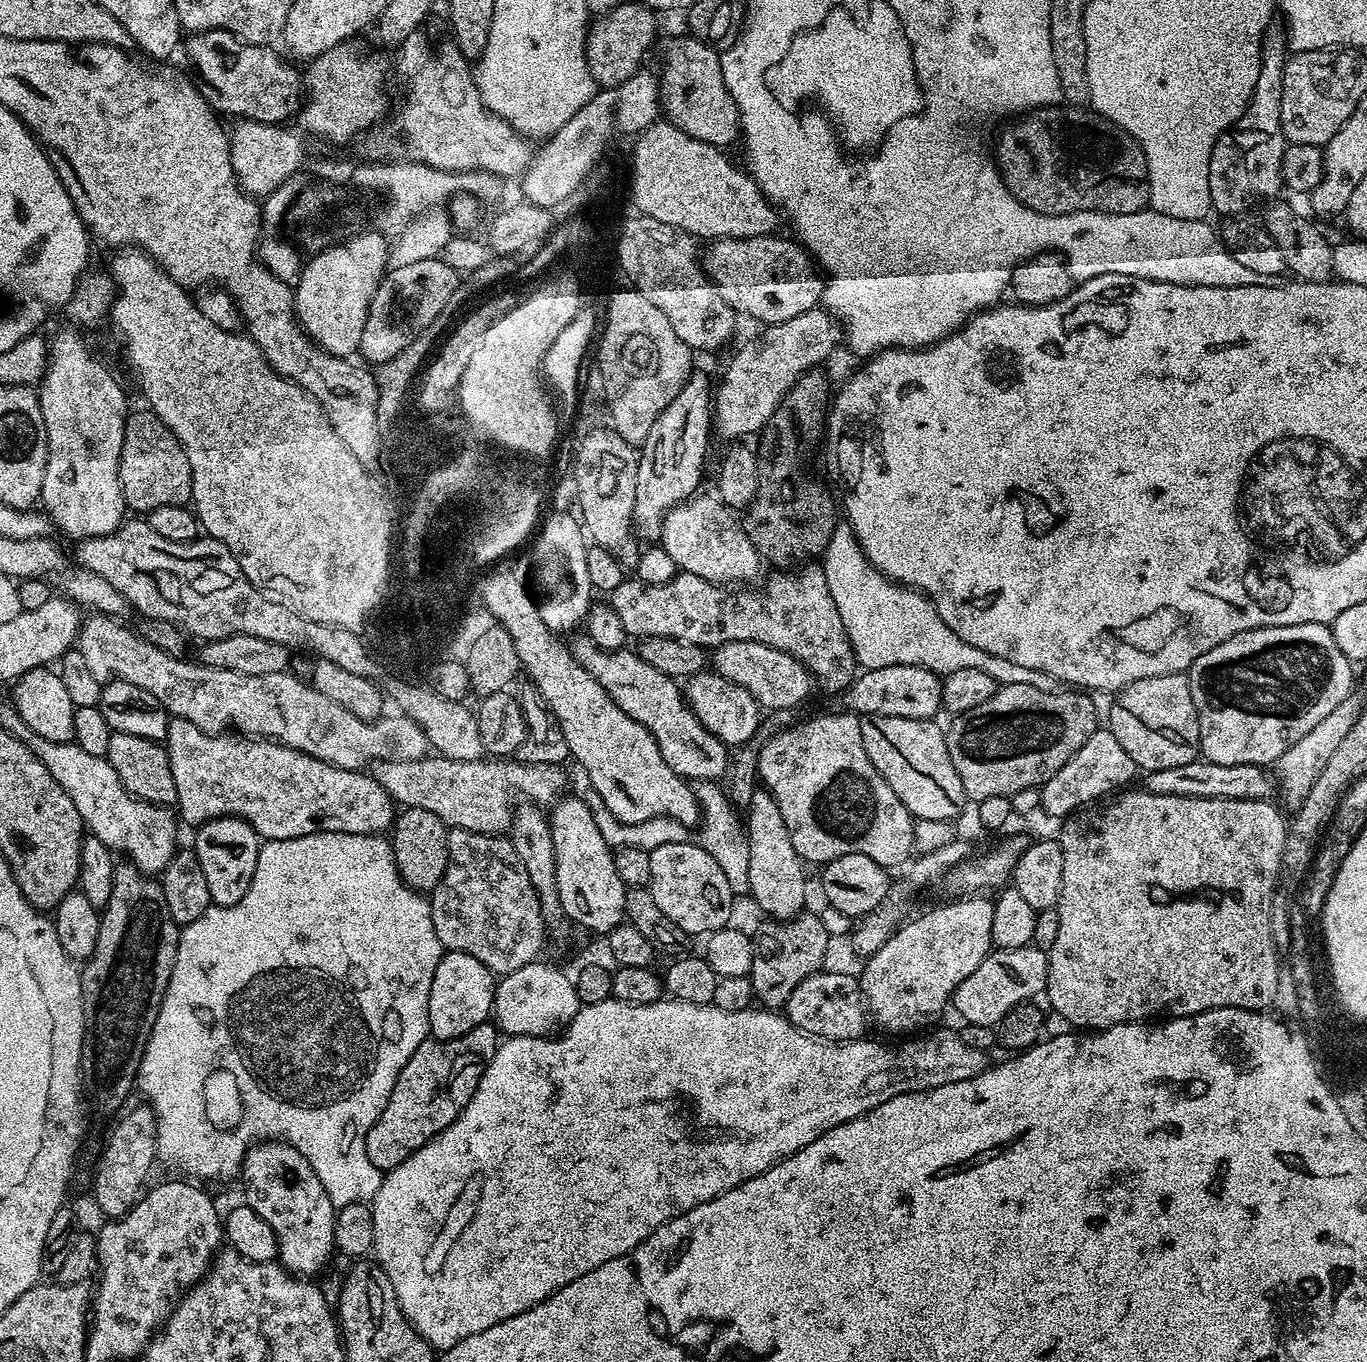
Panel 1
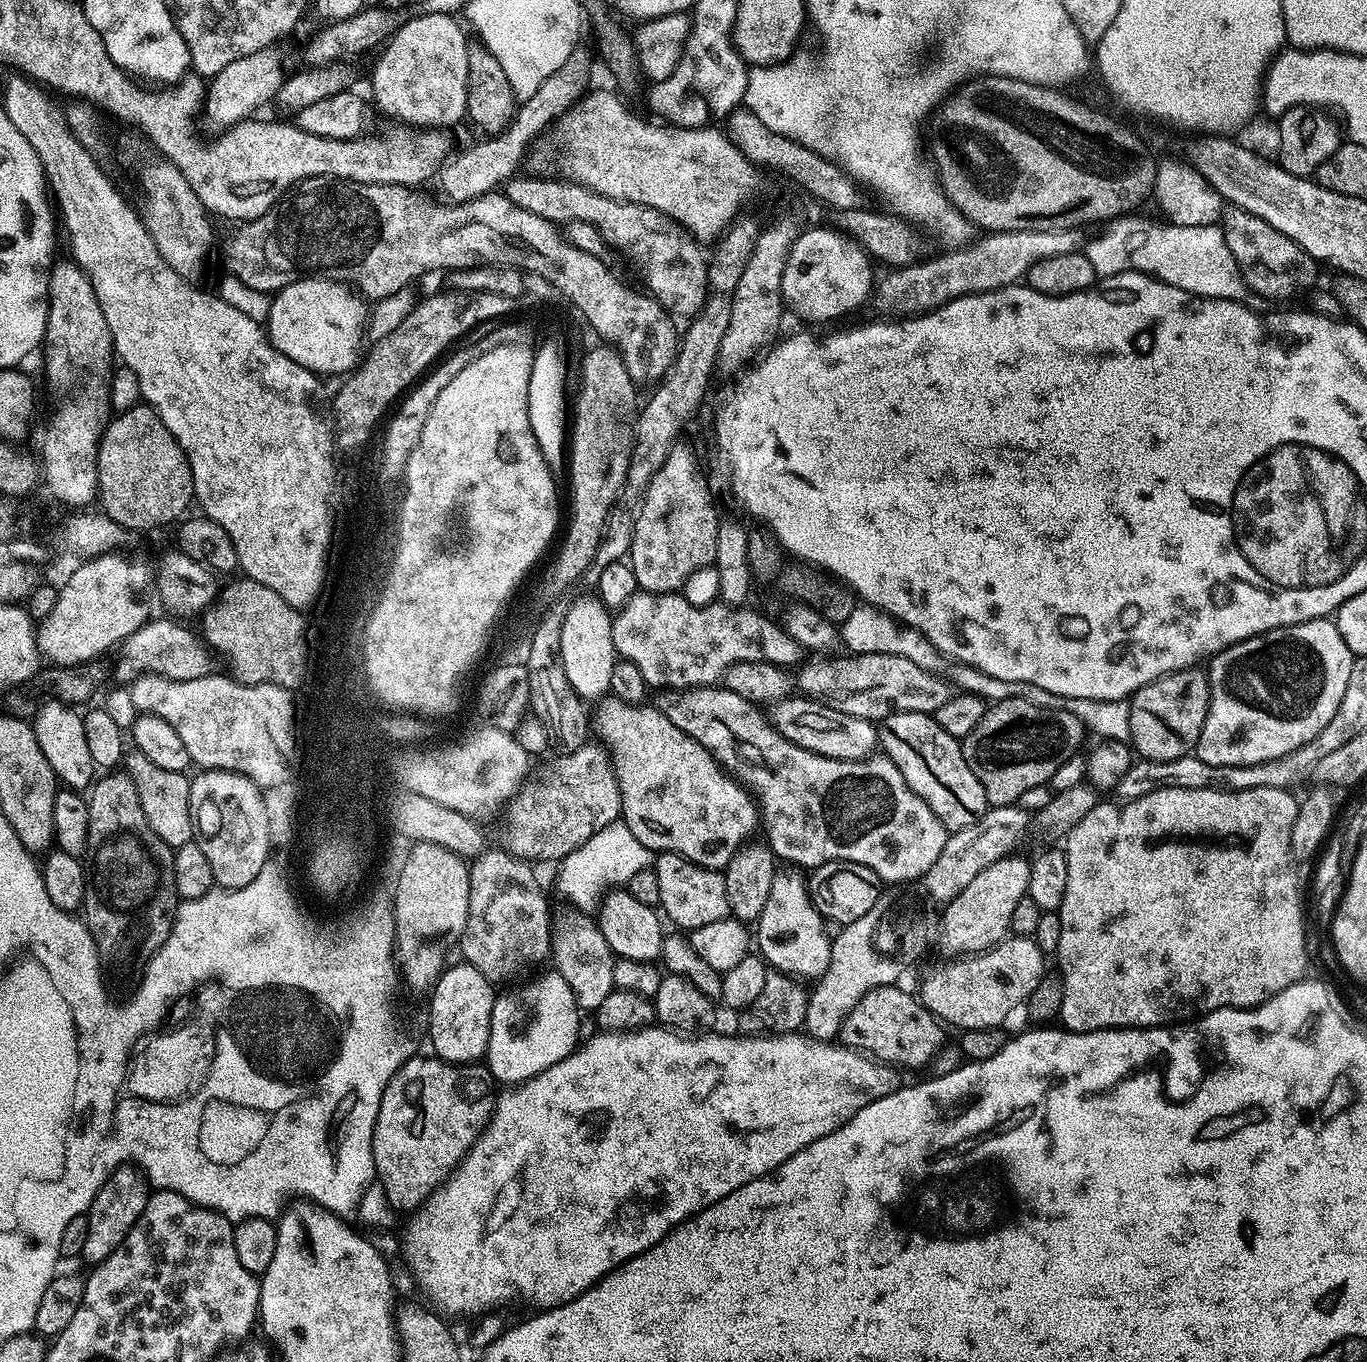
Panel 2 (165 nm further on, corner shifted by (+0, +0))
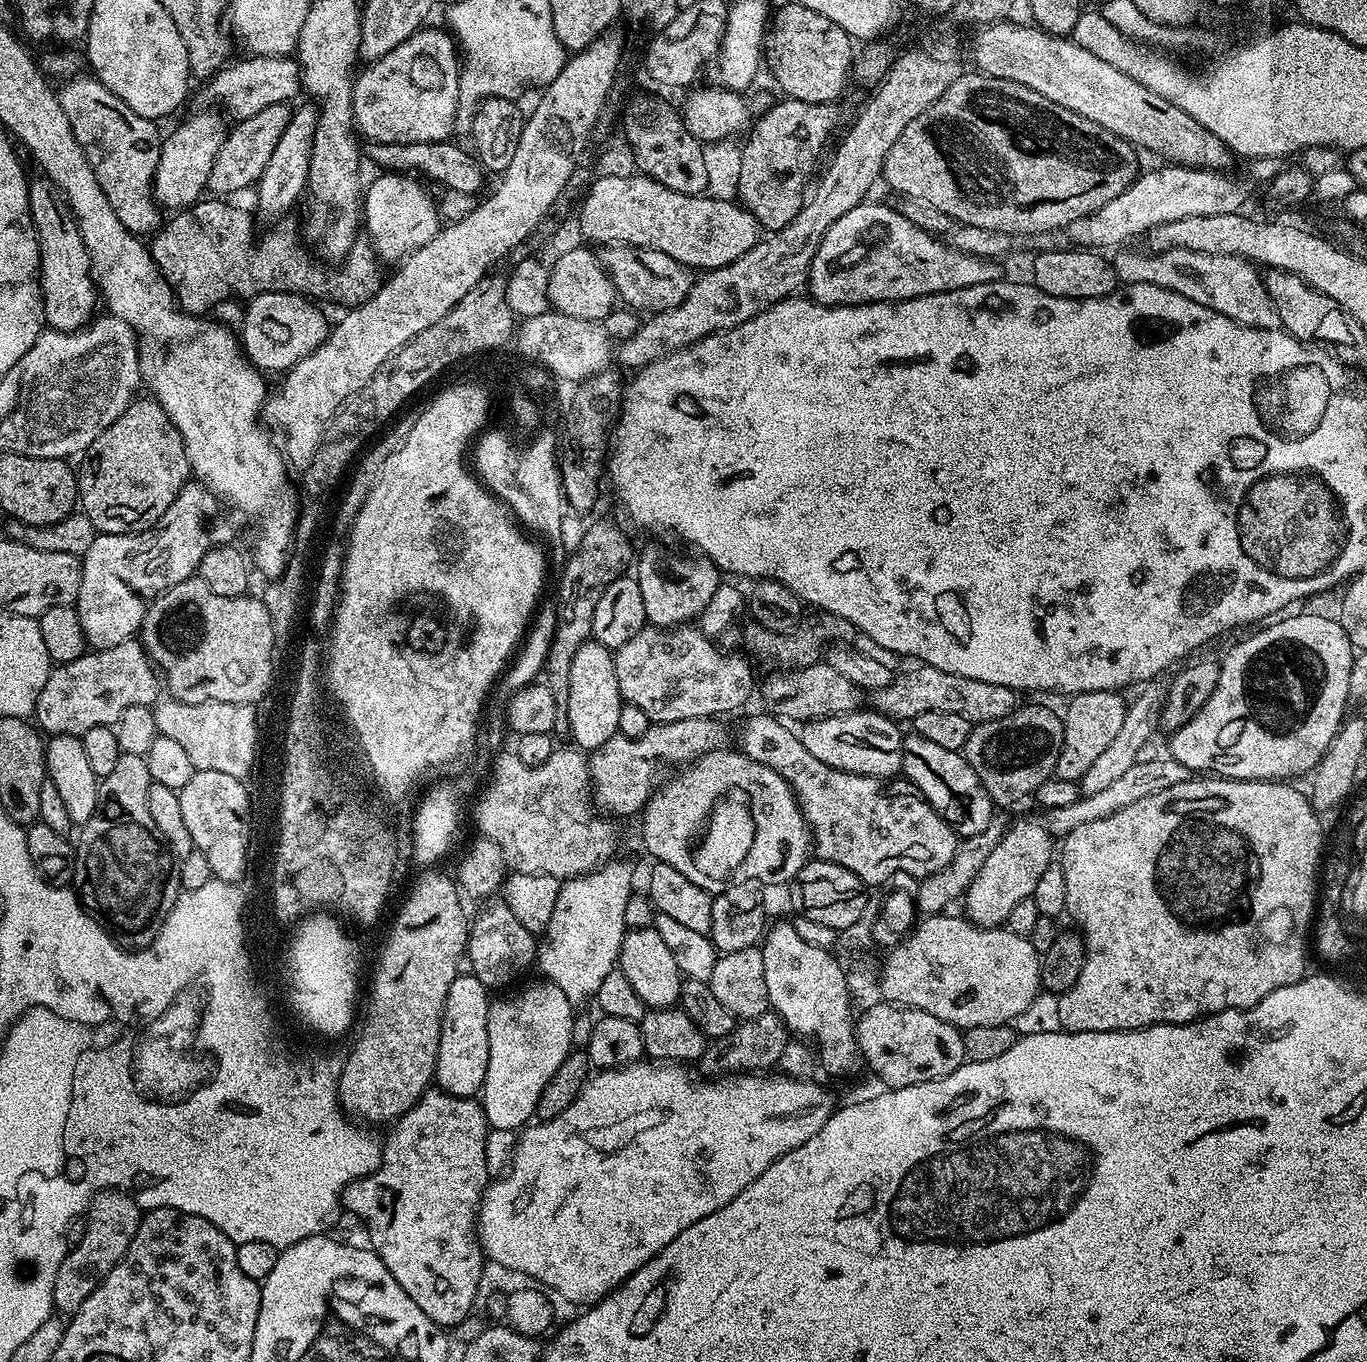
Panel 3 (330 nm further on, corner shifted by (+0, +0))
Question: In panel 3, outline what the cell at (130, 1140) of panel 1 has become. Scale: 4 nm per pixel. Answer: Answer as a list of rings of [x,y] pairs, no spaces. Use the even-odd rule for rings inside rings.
[[[105,1190],[93,1196],[86,1209],[86,1234],[82,1234],[82,1242],[71,1245],[54,1278],[52,1303],[57,1313],[71,1314],[80,1309],[85,1298],[104,1280],[105,1274],[120,1261],[122,1254],[126,1254],[140,1225],[141,1215],[140,1205],[127,1191]]]

